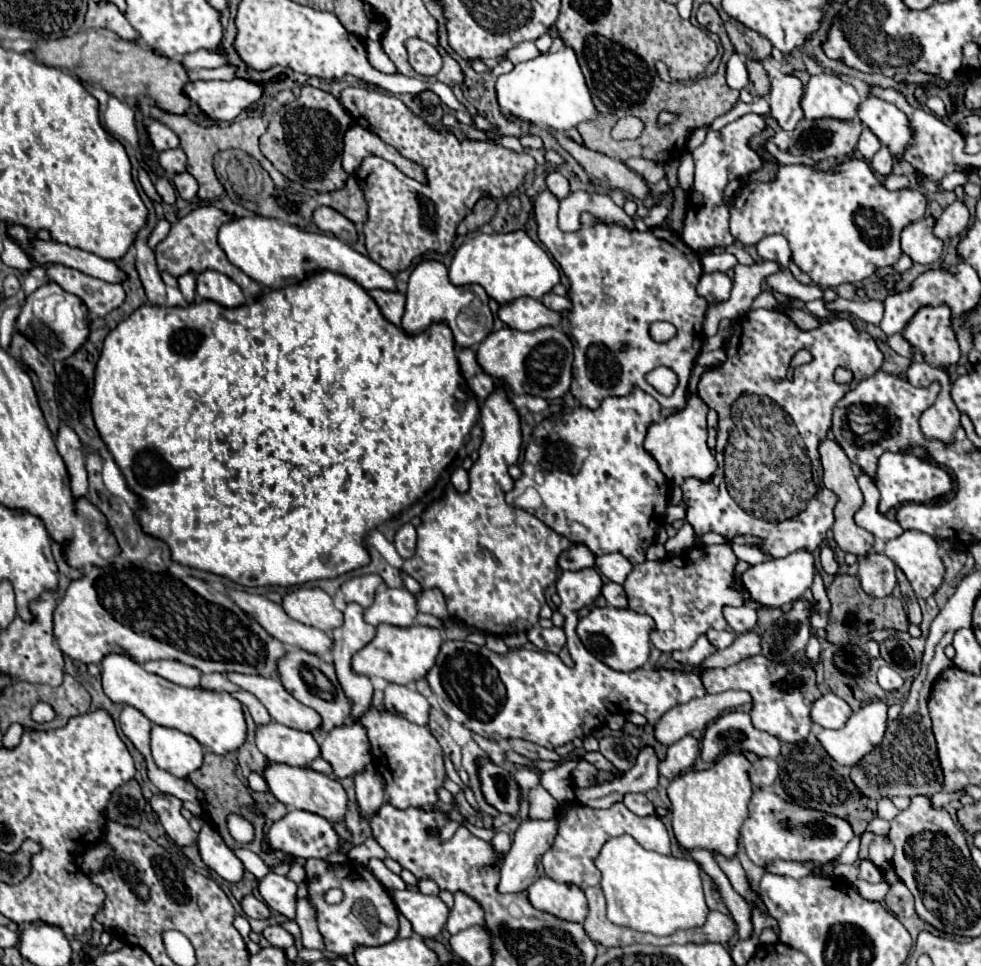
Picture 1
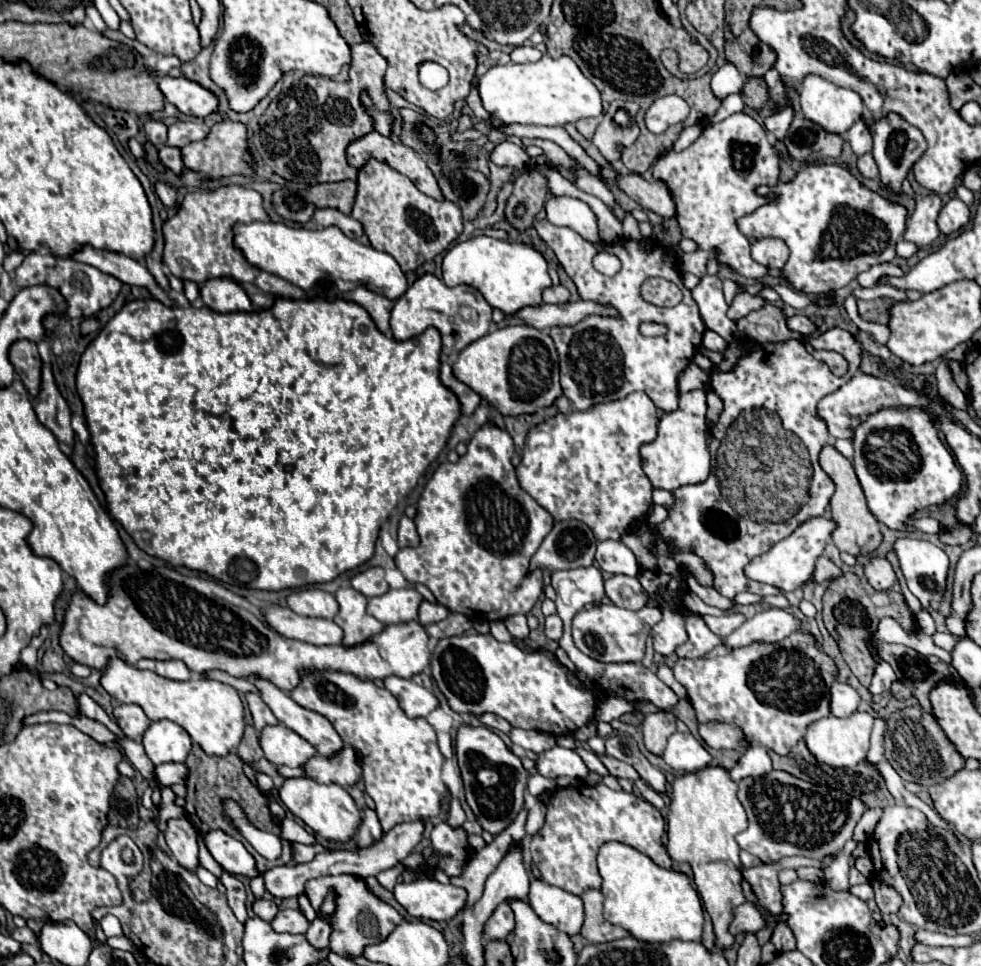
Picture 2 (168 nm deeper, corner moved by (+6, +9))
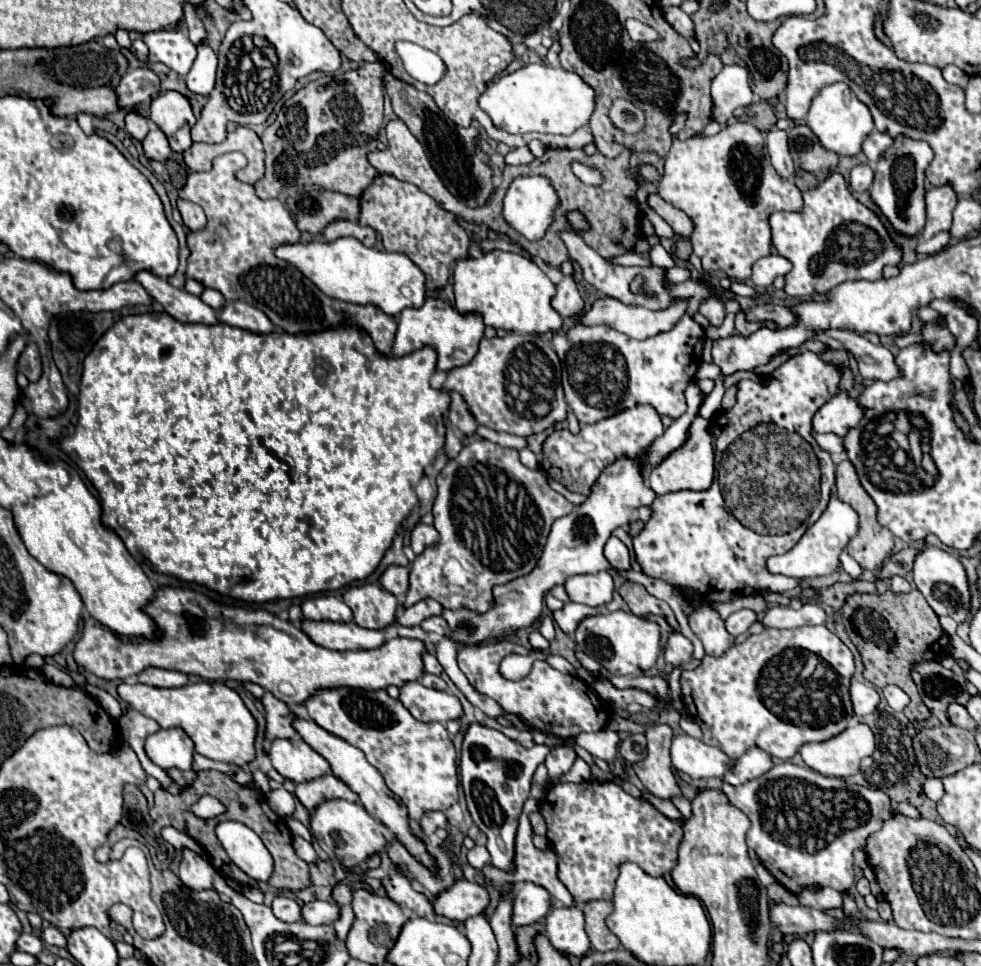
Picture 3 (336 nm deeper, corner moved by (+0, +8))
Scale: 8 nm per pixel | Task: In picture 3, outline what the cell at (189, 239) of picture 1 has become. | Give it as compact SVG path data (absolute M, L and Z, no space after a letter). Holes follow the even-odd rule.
M240 153L222 155L214 161L212 171L190 173L186 185L180 189L180 199L200 205L208 215L206 229L188 235L188 247L192 253L186 275L200 281L204 287L218 289L226 301L246 301L264 311L276 327L290 335L322 333L336 325L358 327L372 337L380 355L390 357L396 333L394 317L384 317L384 313L372 305L348 305L324 295L294 265L274 255L276 247L298 243L302 231L278 199L262 201L256 197L252 185L236 181L236 171L244 165L246 157ZM244 275L246 287L240 281Z

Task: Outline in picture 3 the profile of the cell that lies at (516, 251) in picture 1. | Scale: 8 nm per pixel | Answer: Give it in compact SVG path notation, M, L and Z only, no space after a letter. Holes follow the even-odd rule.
M492 251L476 259L462 259L456 263L452 279L456 311L460 315L474 311L488 327L530 335L542 335L548 331L558 331L562 327L562 317L550 305L556 293L554 283L534 261L522 255Z

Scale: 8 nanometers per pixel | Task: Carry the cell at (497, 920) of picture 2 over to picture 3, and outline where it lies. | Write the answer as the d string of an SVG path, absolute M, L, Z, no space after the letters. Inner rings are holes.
M524 885L514 897L514 925L532 925L544 919L550 911L552 897L540 885Z

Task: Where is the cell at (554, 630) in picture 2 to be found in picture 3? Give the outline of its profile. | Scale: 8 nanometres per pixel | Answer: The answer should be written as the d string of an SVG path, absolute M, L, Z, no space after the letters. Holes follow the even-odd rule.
M566 603L562 609L558 609L554 613L554 621L558 623L558 627L566 633L566 635L574 635L578 623L590 615L598 615L600 609L598 607L588 607L588 605L580 605L580 603Z

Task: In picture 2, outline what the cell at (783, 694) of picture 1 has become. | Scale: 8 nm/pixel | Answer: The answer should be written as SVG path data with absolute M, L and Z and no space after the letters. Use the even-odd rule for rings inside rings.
M794 632L776 644L750 644L738 648L726 656L702 658L702 660L678 660L674 664L674 676L688 690L688 700L696 710L698 722L722 720L732 722L744 730L752 744L772 748L776 754L786 754L806 734L806 726L826 718L830 714L830 684L836 678L836 664L830 656L814 646L814 638L802 632Z

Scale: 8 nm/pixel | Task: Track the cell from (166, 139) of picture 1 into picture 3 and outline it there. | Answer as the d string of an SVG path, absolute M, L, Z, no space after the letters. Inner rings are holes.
M156 125L150 127L148 135L144 137L142 141L142 147L144 147L144 155L152 161L168 161L170 155L172 155L172 149L168 145L168 139L164 137L164 133L160 133L160 129L156 129Z

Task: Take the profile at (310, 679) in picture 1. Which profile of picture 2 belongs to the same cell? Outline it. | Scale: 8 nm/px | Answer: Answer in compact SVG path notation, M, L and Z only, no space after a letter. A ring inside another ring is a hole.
M334 670L302 674L300 684L288 694L300 706L326 716L340 738L360 752L366 792L376 804L384 832L400 822L440 814L440 798L448 794L440 778L444 756L426 718L408 718L398 700L386 688L374 686L372 680Z

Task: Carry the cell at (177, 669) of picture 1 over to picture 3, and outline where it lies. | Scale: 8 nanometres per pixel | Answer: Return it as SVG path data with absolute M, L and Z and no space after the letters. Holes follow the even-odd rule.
M148 667L138 675L138 683L152 685L152 687L184 687L188 683L188 677L178 671Z

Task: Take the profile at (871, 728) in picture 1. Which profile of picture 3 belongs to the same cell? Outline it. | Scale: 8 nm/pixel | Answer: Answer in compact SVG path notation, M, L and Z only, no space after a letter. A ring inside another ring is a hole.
M852 723L832 741L808 743L800 747L804 763L826 777L850 777L858 773L860 761L876 749L874 733L864 723Z

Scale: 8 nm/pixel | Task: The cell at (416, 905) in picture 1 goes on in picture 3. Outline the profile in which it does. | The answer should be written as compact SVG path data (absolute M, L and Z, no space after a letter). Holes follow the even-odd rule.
M460 879L456 881L454 887L434 897L432 903L438 915L466 921L468 917L474 917L486 911L486 907L490 905L490 895L484 885Z

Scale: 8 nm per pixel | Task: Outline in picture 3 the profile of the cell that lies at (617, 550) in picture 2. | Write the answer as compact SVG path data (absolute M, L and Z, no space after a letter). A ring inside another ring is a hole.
M610 537L606 547L604 547L604 555L610 561L612 567L616 569L630 569L630 553L626 549L626 545L618 539L618 537Z

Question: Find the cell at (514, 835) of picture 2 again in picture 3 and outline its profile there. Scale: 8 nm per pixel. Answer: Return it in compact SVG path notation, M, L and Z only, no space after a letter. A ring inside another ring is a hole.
M530 797L526 803L524 803L524 811L522 811L522 815L520 815L520 825L518 825L518 833L516 833L516 873L512 875L512 877L508 877L508 873L496 873L496 869L492 869L492 865L486 865L484 869L482 869L482 873L484 873L484 877L492 883L492 885L496 885L496 883L500 883L500 885L508 885L508 883L522 883L522 881L530 881L530 883L534 883L534 885L540 885L540 887L544 887L546 891L550 891L550 895L558 901L558 903L562 903L562 905L574 905L574 899L572 899L572 895L570 895L570 891L564 887L564 883L558 879L558 857L556 857L556 853L552 851L552 849L548 849L548 851L540 851L540 849L536 849L534 845L532 845L532 827L530 827L530 821L528 821L528 813L532 813L532 811L538 811L538 799L534 799L534 797Z

